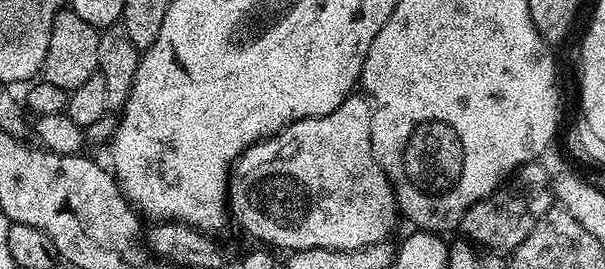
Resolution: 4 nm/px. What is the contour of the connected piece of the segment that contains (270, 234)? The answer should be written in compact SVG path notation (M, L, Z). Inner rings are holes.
M353 94L330 114L295 120L275 136L251 144L228 173L231 219L235 223L237 220L256 239L253 241L263 242L273 249L288 248L289 253L311 248L358 250L385 243L396 224L396 216L398 220L398 209L392 184L372 149L371 125L371 100L367 95Z

